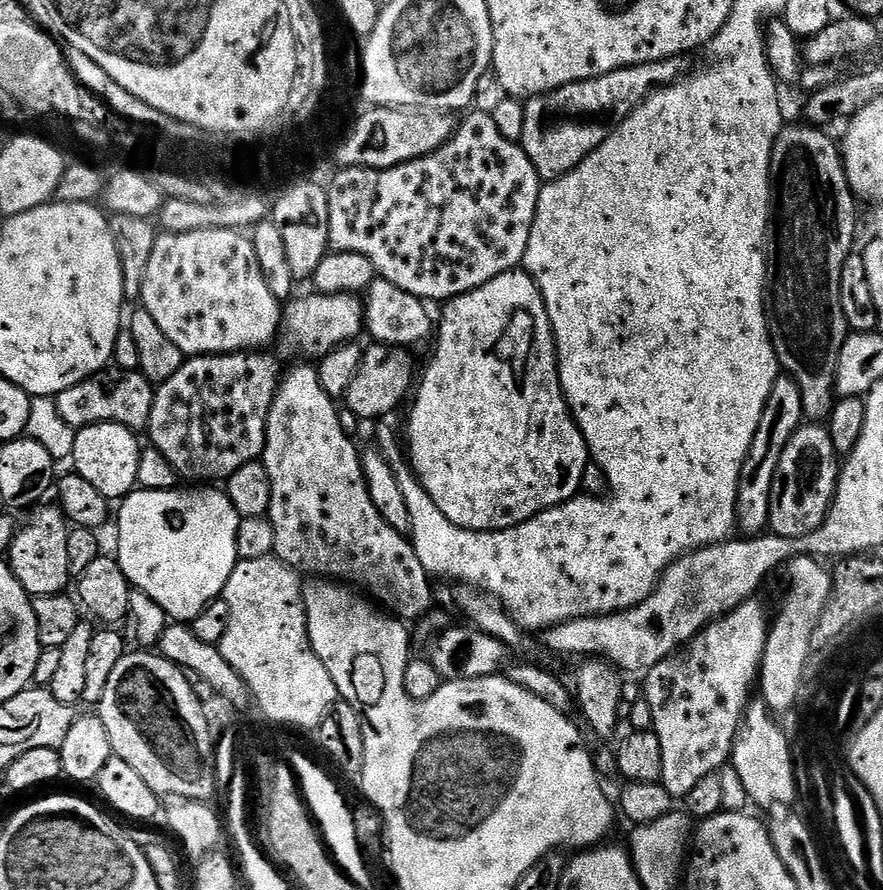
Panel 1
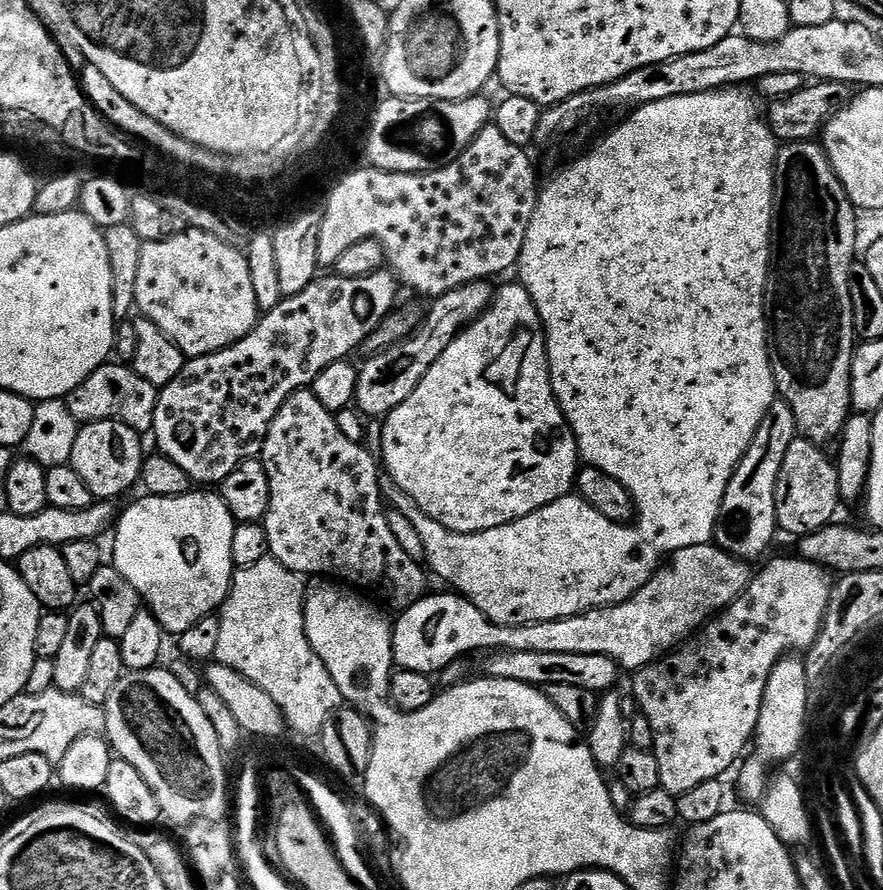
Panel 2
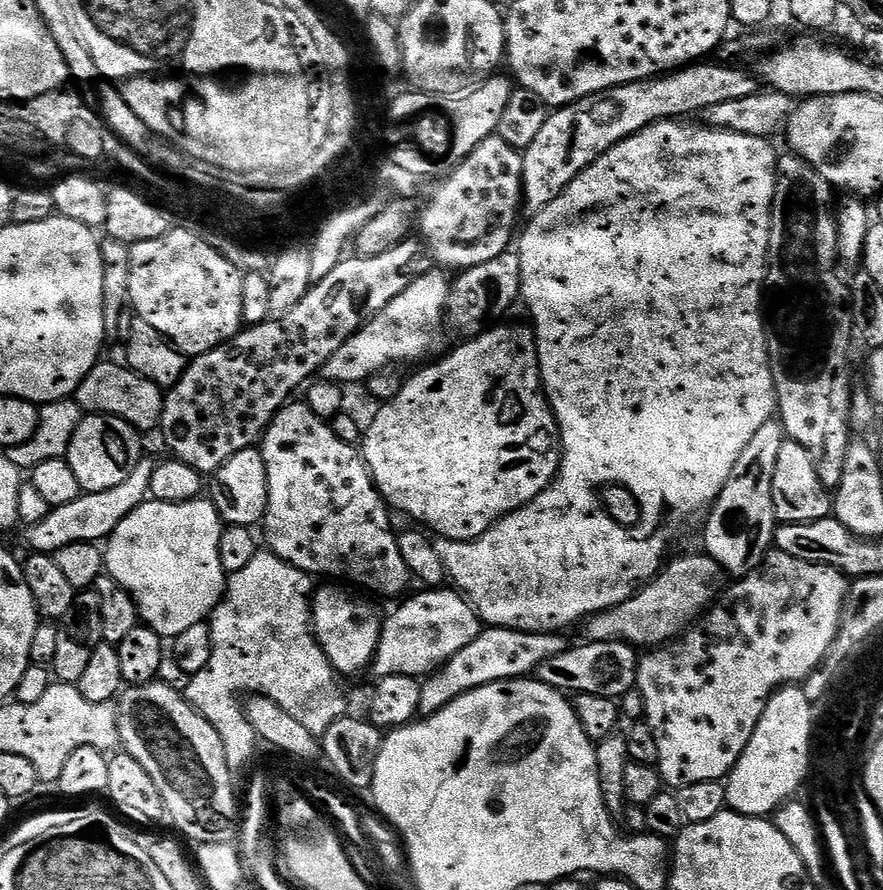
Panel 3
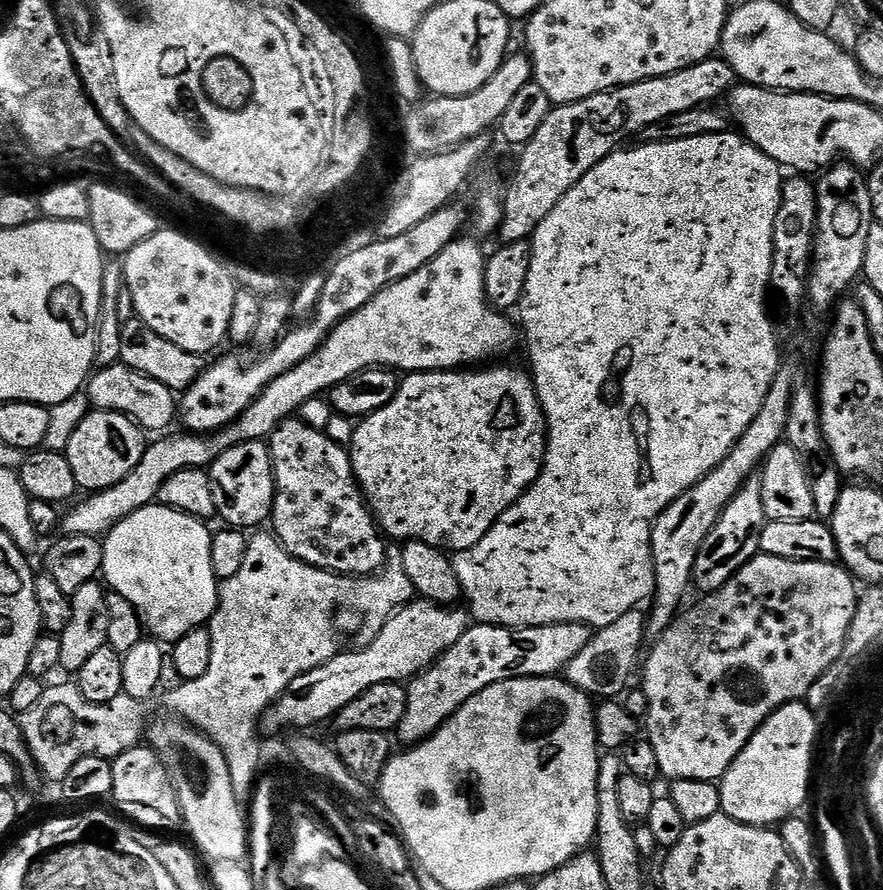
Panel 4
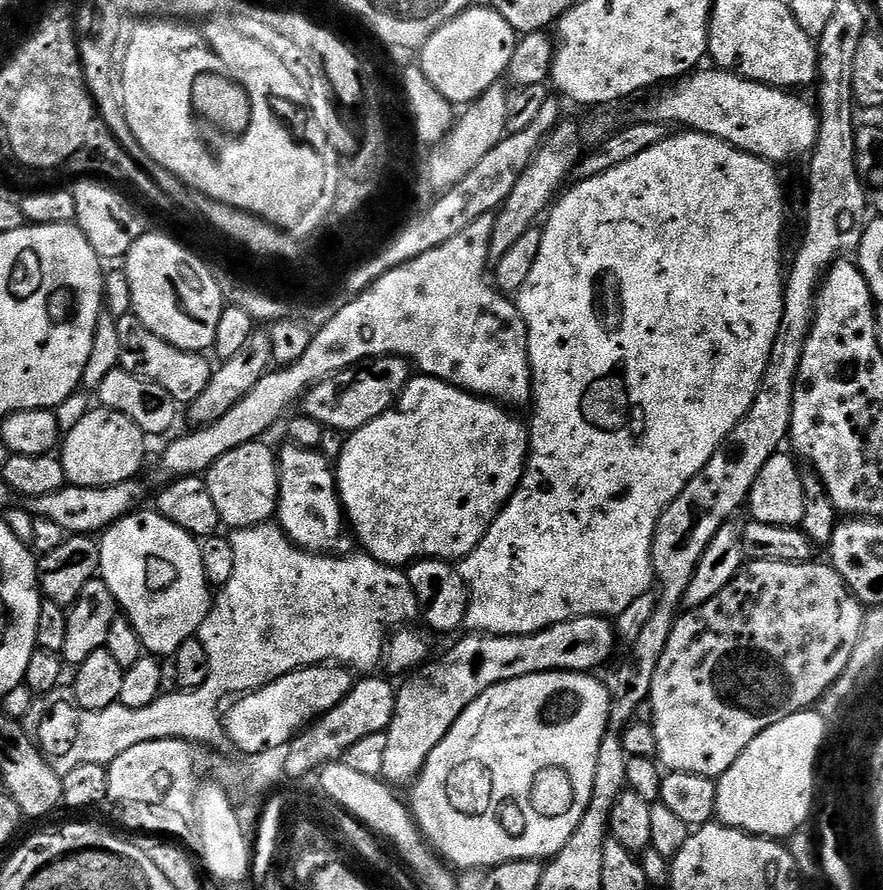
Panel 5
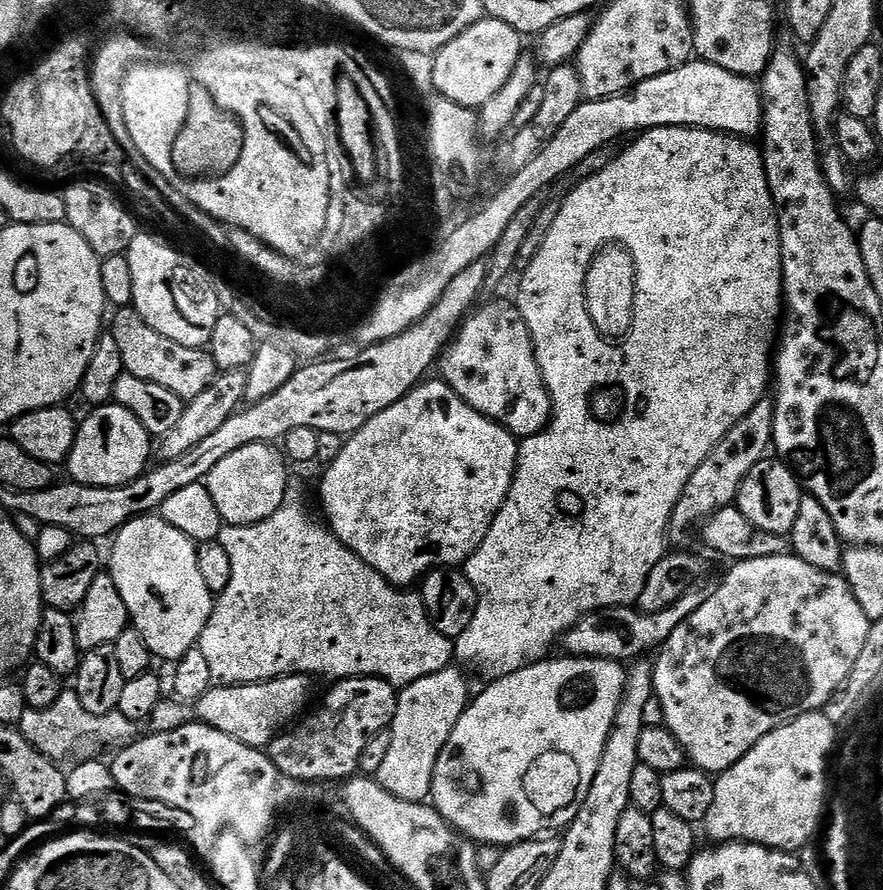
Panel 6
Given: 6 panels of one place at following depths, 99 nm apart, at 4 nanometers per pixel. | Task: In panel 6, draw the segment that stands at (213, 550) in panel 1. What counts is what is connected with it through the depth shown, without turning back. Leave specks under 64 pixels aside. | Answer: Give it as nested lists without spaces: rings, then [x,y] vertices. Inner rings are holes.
[[[159,515],[137,516],[115,533],[110,574],[126,602],[131,627],[142,634],[153,657],[169,662],[197,647],[212,616],[214,594],[198,570],[197,543]]]

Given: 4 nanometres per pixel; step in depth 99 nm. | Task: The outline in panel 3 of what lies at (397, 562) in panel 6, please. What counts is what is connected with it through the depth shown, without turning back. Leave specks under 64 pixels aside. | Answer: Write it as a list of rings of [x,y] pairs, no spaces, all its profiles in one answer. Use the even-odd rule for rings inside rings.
[[[508,323],[492,326],[472,339],[465,339],[445,360],[440,360],[437,364],[429,363],[424,366],[429,366],[429,368],[422,369],[417,376],[410,378],[408,376],[396,396],[379,405],[380,409],[377,410],[372,425],[369,428],[367,425],[362,436],[362,455],[384,503],[393,513],[401,512],[402,515],[417,520],[420,523],[417,525],[423,526],[429,533],[445,540],[477,540],[479,536],[489,532],[499,520],[518,511],[522,506],[526,506],[534,498],[538,498],[542,490],[551,486],[552,479],[556,477],[560,469],[562,451],[560,427],[556,421],[556,415],[552,413],[552,408],[544,396],[535,331],[527,323],[524,323],[525,325]]]

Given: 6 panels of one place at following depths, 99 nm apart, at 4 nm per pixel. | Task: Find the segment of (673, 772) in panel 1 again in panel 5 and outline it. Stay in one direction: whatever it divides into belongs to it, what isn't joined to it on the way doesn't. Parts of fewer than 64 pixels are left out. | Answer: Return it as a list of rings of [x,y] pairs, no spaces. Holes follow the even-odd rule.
[[[753,560],[745,563],[739,574],[710,602],[702,602],[702,606],[689,608],[676,617],[676,625],[670,630],[670,642],[666,642],[666,650],[658,661],[658,670],[654,673],[654,686],[650,699],[654,706],[654,718],[651,726],[656,735],[656,749],[658,760],[668,772],[689,772],[702,774],[713,778],[720,777],[723,772],[730,770],[730,766],[774,722],[782,722],[782,718],[790,718],[790,714],[807,712],[819,702],[826,690],[840,675],[850,662],[850,654],[854,654],[854,646],[860,637],[862,622],[866,608],[856,600],[846,582],[832,567],[831,563],[816,564],[809,562],[762,562]]]

